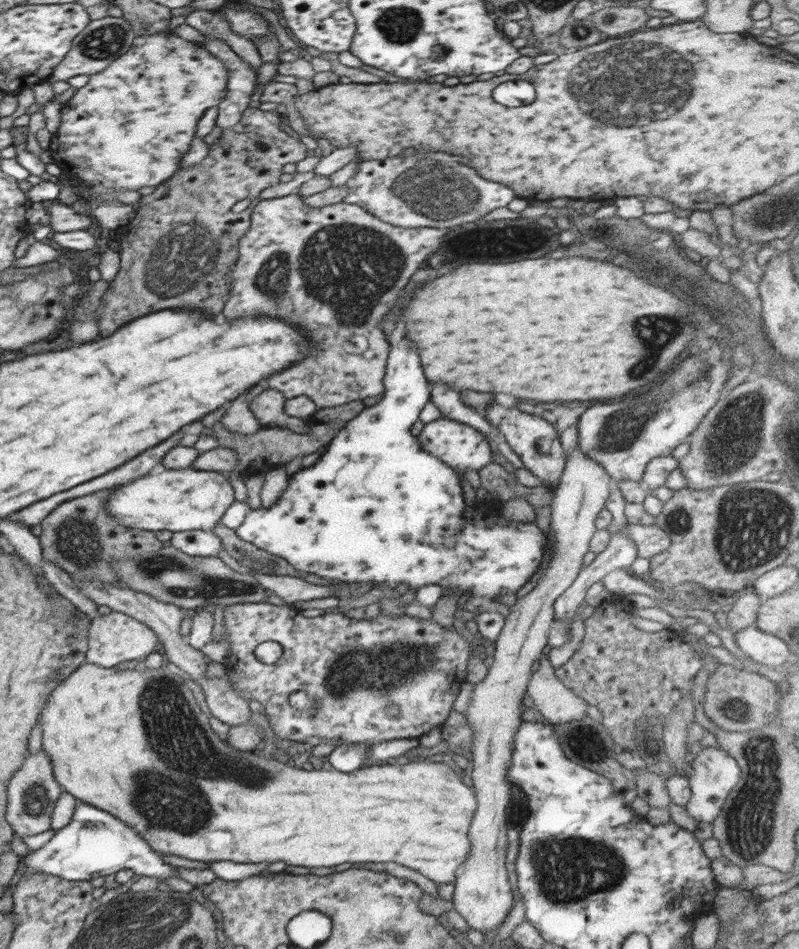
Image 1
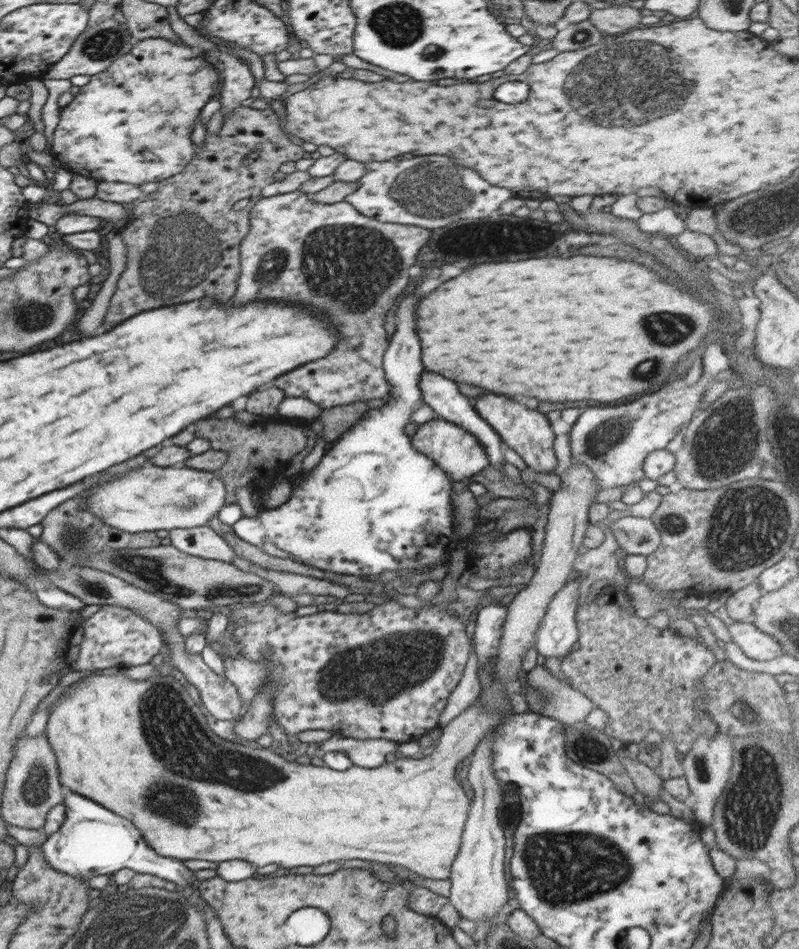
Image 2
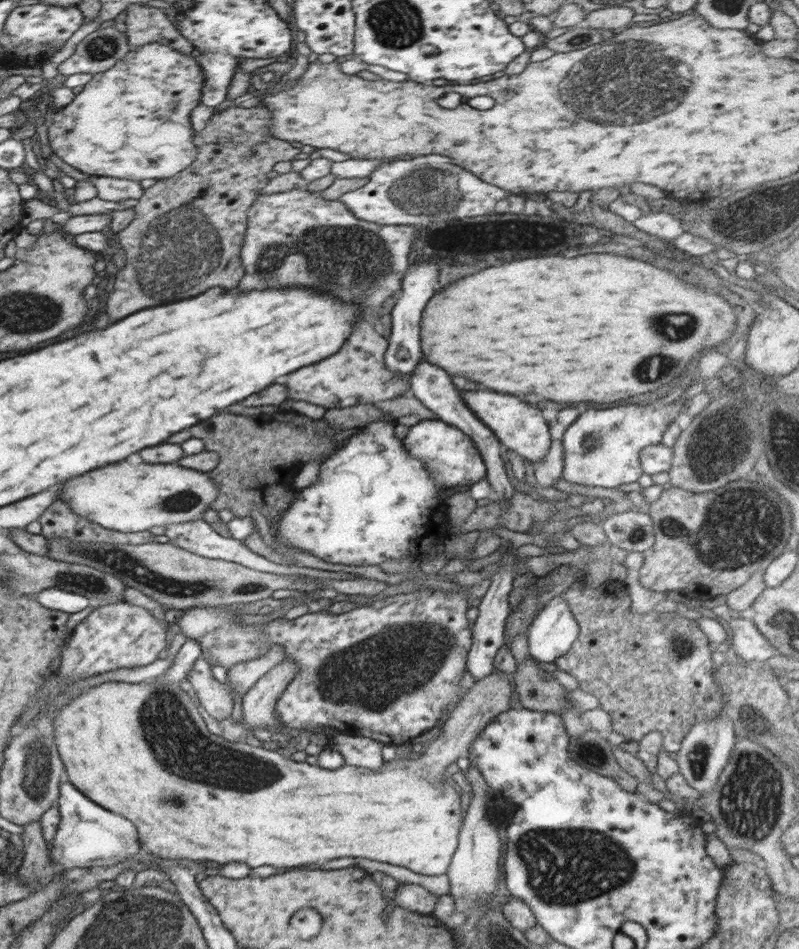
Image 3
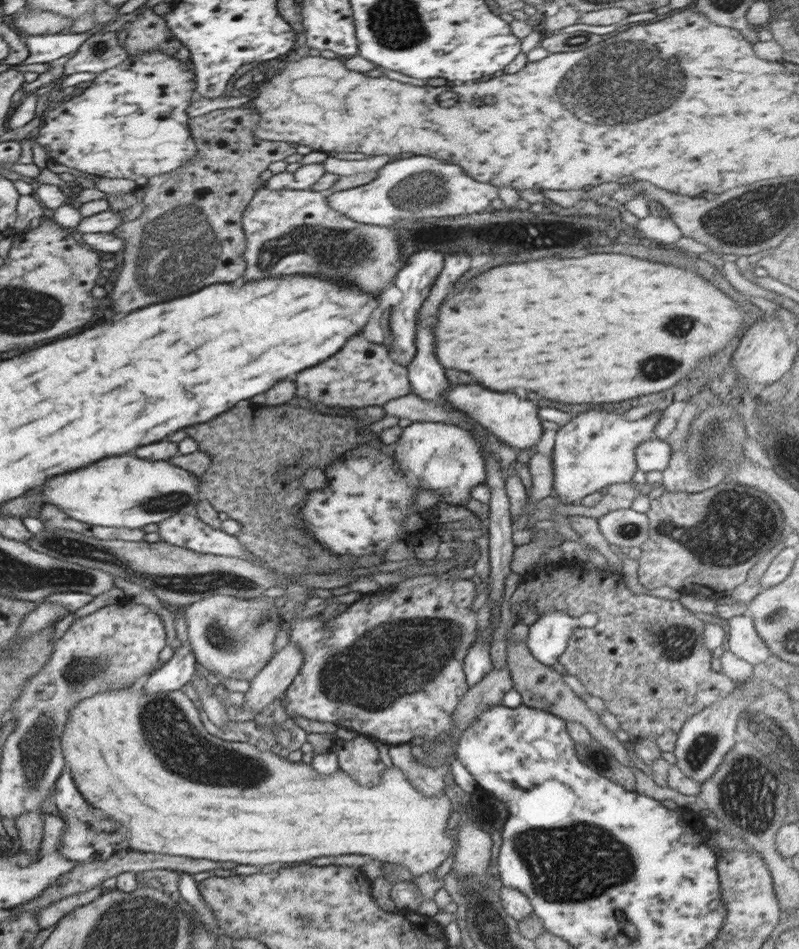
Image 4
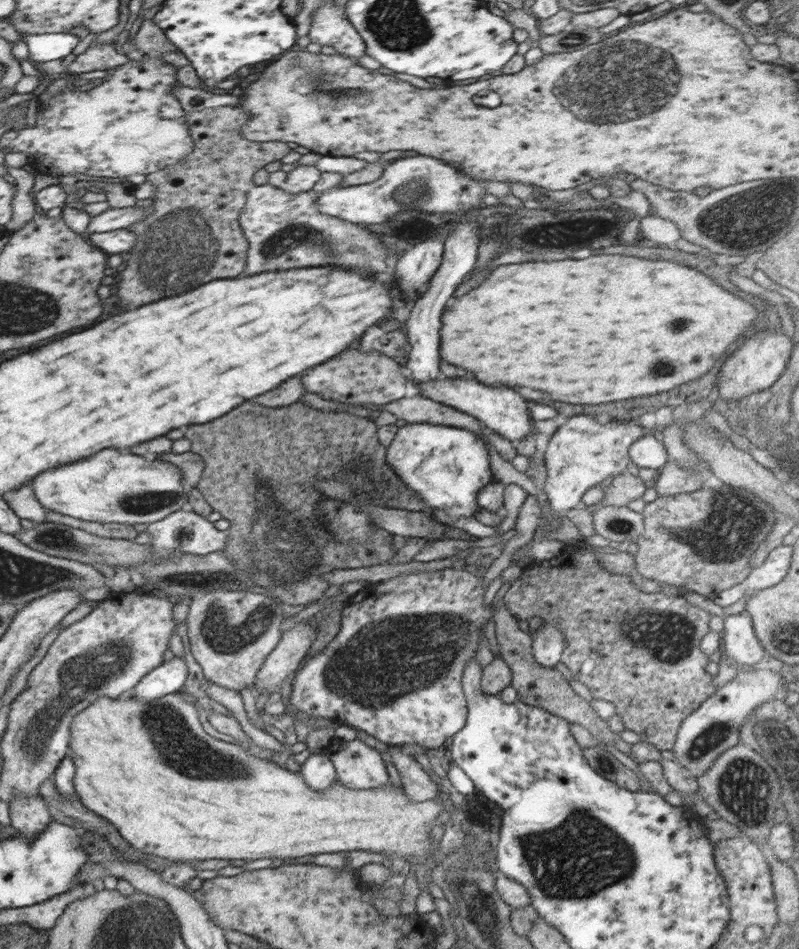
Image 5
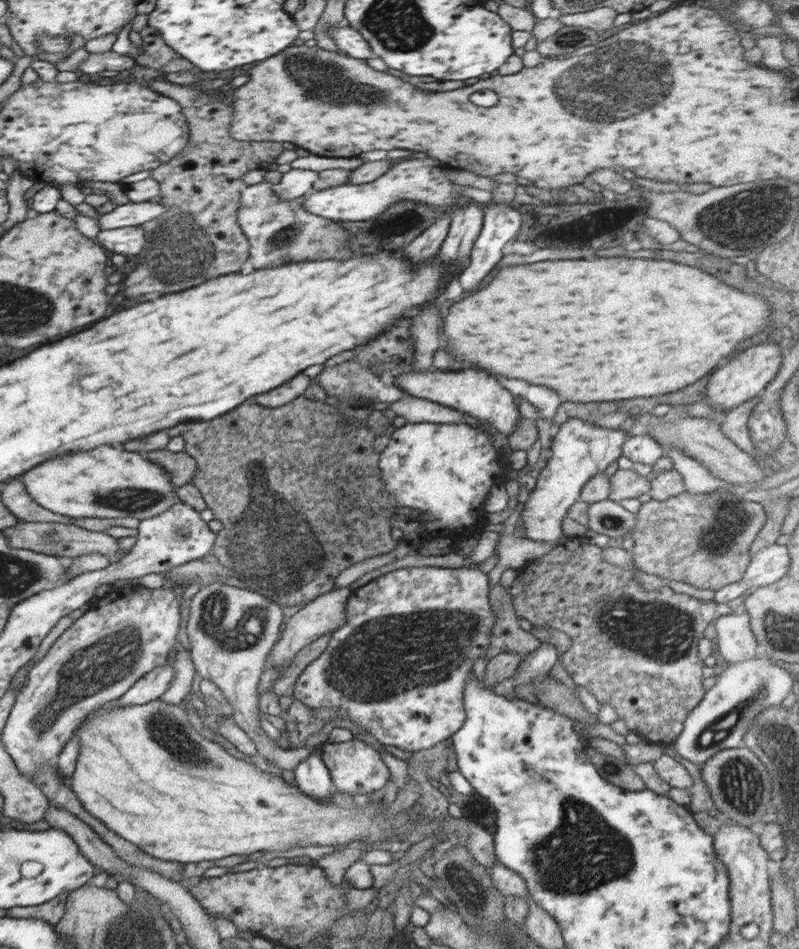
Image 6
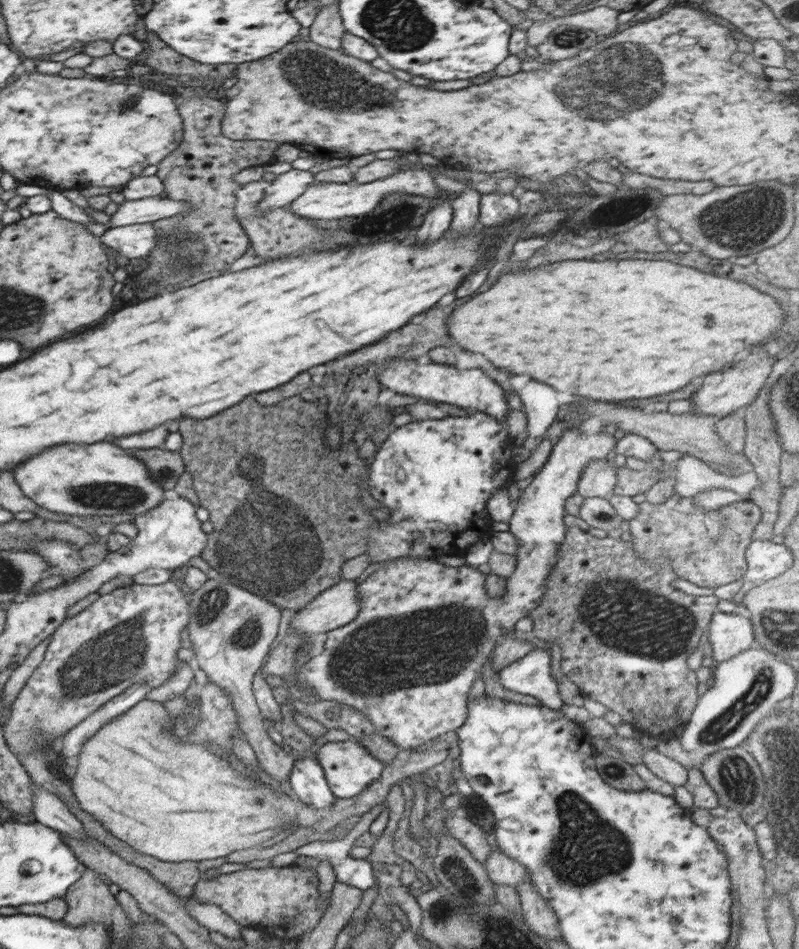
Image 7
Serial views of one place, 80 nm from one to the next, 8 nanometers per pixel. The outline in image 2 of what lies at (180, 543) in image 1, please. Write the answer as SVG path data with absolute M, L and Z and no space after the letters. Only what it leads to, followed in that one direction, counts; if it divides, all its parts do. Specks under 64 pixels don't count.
M208 525L196 528L175 528L169 531L170 544L192 556L221 560L228 563L247 565L247 562L237 556L235 550L222 536L218 535Z

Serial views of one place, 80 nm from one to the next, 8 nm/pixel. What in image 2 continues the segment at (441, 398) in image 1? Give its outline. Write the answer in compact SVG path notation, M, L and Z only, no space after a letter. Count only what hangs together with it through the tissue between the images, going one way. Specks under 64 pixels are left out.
M424 372L424 374L422 374L422 380L420 380L420 390L422 390L422 402L426 402L426 404L434 410L437 418L458 424L458 426L462 426L462 430L472 433L472 436L480 442L480 446L484 448L484 452L486 452L486 456L488 456L489 465L494 466L494 468L500 470L500 472L506 469L506 462L502 454L503 442L499 434L480 416L479 412L474 410L474 406L470 404L470 400L460 394L458 386L456 386L452 380L442 378L440 374Z

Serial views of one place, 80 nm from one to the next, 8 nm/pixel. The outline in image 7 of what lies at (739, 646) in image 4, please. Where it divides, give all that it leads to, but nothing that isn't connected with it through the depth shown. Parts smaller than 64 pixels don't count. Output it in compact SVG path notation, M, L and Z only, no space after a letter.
M718 610L712 615L707 629L715 664L734 658L756 644L748 614L744 617L736 612L722 613Z

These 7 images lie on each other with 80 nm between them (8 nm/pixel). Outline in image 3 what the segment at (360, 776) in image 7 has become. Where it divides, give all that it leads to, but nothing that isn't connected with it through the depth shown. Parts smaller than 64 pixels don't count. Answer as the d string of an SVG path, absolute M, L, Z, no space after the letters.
M340 732L329 738L330 749L344 757L344 765L378 770L385 763L382 757L383 742Z

